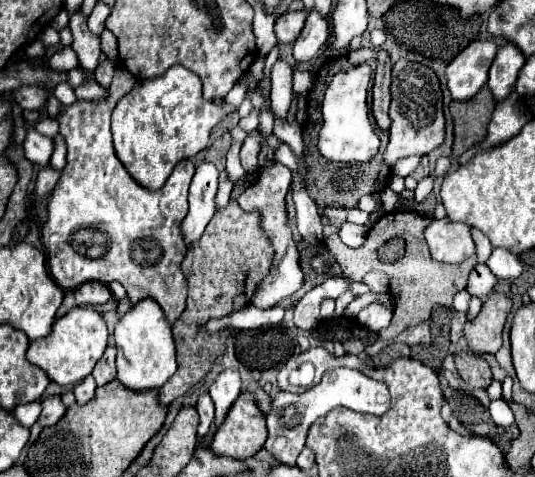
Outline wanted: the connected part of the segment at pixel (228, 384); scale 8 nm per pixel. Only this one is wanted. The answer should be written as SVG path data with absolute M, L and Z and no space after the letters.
M224 370L216 378L216 382L210 386L210 396L212 396L212 402L216 406L216 418L214 418L214 422L210 426L210 432L204 438L200 438L198 448L208 448L210 446L218 426L224 422L224 418L230 412L232 404L240 396L240 374L236 370Z

